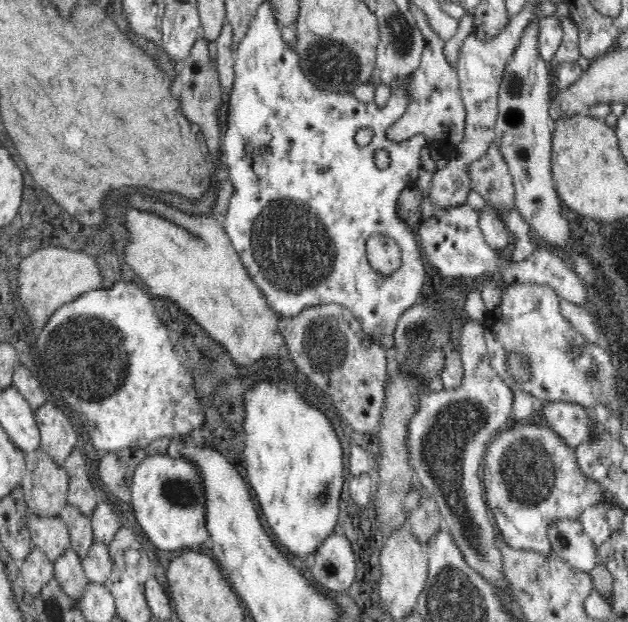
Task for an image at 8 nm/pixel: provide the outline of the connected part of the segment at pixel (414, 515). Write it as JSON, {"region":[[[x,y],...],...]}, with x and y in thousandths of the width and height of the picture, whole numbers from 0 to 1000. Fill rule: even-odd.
{"region":[[[677,796],[669,812],[654,820],[650,850],[656,854],[667,873],[682,871],[685,862],[694,860],[704,846],[697,812]]]}

